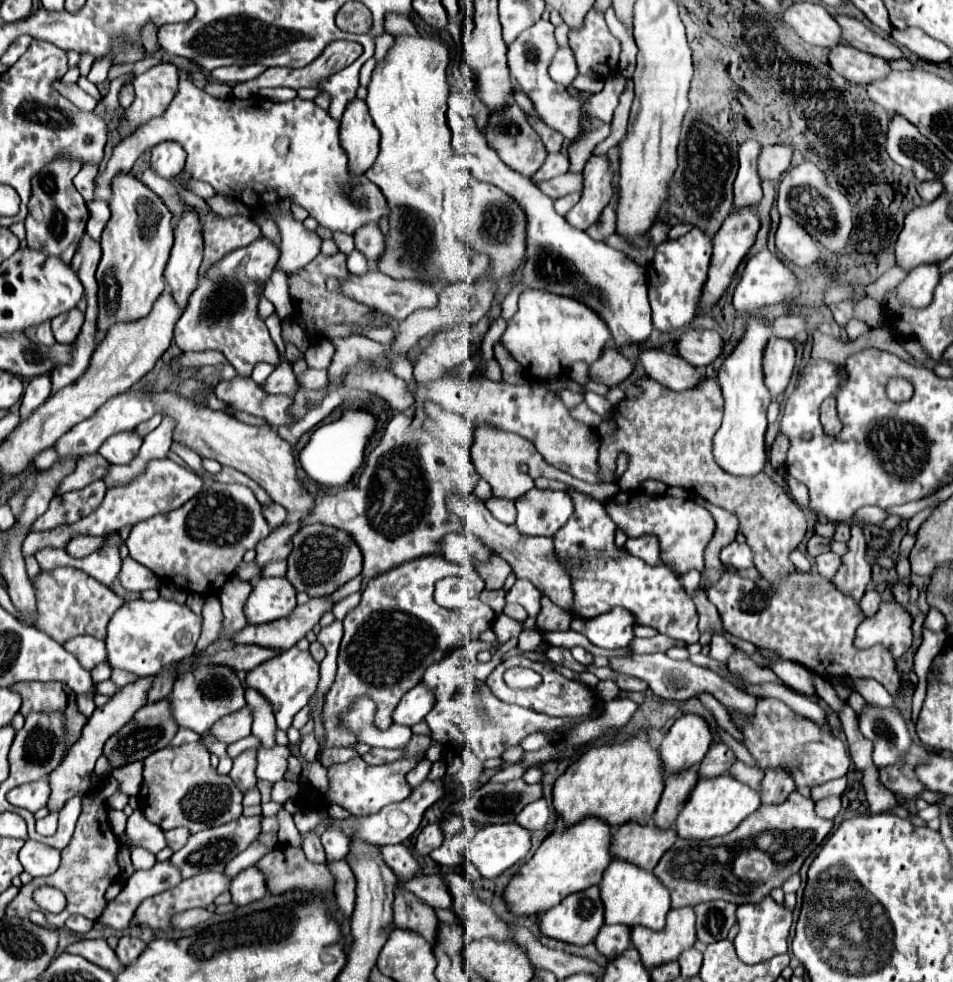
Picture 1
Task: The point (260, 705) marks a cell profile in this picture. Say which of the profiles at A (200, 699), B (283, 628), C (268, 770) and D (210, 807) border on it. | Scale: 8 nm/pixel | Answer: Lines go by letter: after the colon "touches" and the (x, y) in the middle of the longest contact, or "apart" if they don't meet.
A: touches (244, 695)
B: apart
C: touches (268, 748)
D: apart

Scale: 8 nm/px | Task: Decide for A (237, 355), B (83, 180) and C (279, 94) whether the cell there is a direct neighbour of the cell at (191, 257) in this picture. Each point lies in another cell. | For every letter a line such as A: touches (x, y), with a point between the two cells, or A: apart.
A: touches (193, 290)
B: apart
C: apart

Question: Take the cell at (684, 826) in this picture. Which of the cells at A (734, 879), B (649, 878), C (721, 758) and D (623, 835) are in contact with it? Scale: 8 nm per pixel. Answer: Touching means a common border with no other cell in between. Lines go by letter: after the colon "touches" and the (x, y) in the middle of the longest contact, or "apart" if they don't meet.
A: touches (722, 835)
B: apart
C: touches (713, 776)
D: touches (676, 831)

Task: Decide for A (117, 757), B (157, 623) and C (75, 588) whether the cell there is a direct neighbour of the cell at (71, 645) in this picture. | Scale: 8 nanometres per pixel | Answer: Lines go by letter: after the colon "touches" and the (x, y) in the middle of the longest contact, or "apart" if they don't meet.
A: apart
B: touches (105, 649)
C: touches (82, 634)

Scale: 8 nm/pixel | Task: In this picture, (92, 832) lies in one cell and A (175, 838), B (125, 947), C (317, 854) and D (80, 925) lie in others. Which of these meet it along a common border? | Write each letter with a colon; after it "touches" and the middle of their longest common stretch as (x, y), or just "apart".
A: apart
B: apart
C: apart
D: touches (80, 915)

